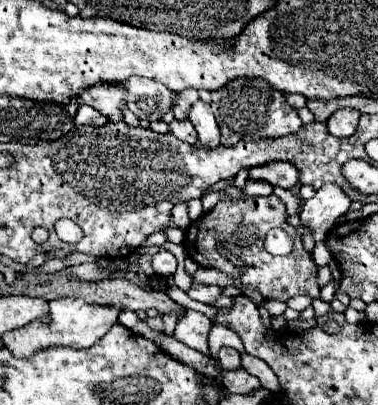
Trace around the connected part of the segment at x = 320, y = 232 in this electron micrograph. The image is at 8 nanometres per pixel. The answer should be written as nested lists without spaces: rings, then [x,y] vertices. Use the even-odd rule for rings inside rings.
[[[323,185],[313,199],[307,199],[301,207],[301,223],[309,227],[317,241],[323,241],[327,233],[335,227],[337,219],[349,211],[349,197],[341,191],[339,185]]]

